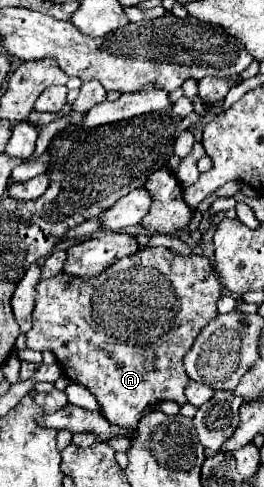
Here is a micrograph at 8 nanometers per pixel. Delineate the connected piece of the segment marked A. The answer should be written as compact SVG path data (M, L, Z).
M146 248L112 264L98 278L82 280L58 274L36 286L36 304L32 312L32 330L26 334L30 350L54 352L64 376L86 386L98 400L102 414L120 428L136 428L142 410L164 400L186 404L184 388L188 374L182 358L192 348L198 332L218 316L216 302L224 288L204 254L174 254L168 248Z

